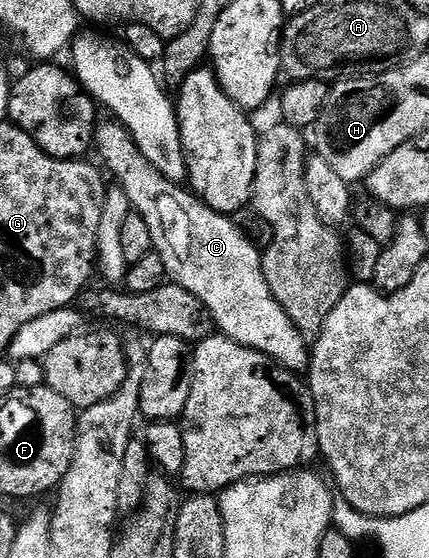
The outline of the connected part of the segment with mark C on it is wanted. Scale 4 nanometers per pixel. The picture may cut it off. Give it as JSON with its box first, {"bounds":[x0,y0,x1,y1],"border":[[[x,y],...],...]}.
{"bounds":[93,119,312,374],"border":[[[106,119],[99,124],[94,130],[93,148],[96,153],[98,149],[99,155],[102,156],[101,164],[105,172],[109,176],[111,173],[114,176],[113,180],[121,185],[124,195],[128,195],[131,210],[139,213],[144,223],[148,223],[148,231],[152,231],[153,252],[158,253],[160,259],[164,259],[164,267],[173,284],[192,291],[192,295],[200,299],[200,303],[214,321],[217,332],[223,337],[231,337],[244,347],[252,347],[268,355],[291,373],[301,374],[309,370],[312,349],[307,338],[294,326],[292,319],[288,319],[284,307],[280,307],[280,303],[272,295],[268,279],[264,279],[260,249],[230,222],[233,220],[225,213],[212,211],[212,207],[204,204],[189,188],[160,175],[160,171],[156,171],[156,167],[152,167],[148,159],[144,159],[130,132],[117,121]]]}

